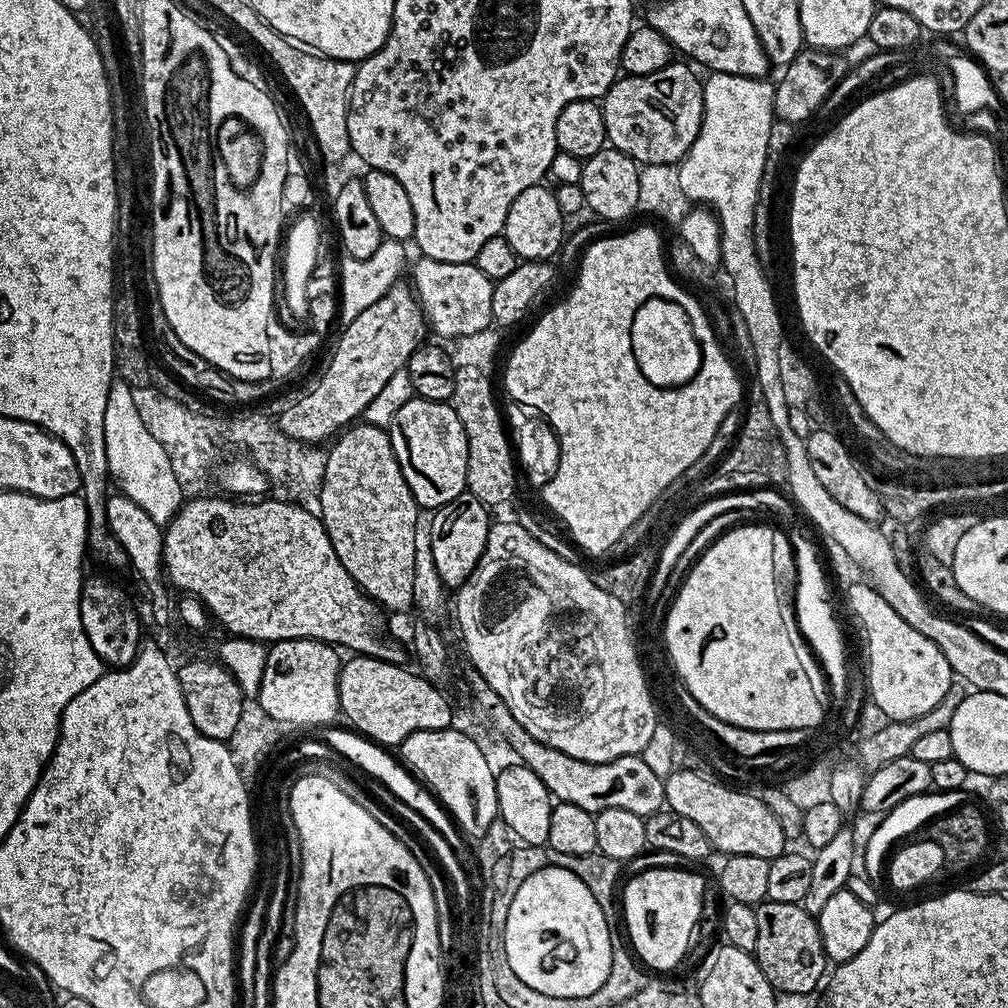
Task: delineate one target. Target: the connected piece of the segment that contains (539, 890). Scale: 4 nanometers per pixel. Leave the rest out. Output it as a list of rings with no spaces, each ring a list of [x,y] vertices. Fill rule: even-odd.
[[[549,866],[530,874],[530,878],[518,886],[514,902],[510,902],[504,912],[504,921],[504,945],[510,967],[522,982],[526,982],[526,986],[538,990],[538,994],[550,994],[550,998],[578,998],[584,1002],[602,986],[602,982],[606,982],[608,976],[613,975],[613,929],[602,914],[602,906],[594,902],[594,894],[590,894],[582,878],[574,878],[570,870]]]

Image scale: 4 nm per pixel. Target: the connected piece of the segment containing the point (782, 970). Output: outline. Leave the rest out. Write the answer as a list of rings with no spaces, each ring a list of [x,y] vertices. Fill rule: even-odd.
[[[770,899],[755,905],[755,909],[758,940],[754,955],[770,986],[776,989],[777,993],[804,995],[815,993],[815,988],[817,987],[817,991],[821,987],[830,964],[828,957],[824,955],[817,917],[808,914],[802,904],[774,902]]]

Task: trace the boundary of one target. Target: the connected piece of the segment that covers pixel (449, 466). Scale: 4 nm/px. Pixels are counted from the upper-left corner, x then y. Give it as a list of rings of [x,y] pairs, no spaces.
[[[413,398],[393,416],[390,435],[406,486],[421,509],[435,510],[467,489],[467,438],[451,403]]]

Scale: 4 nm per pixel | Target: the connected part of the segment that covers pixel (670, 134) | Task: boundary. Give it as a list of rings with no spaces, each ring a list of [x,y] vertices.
[[[673,62],[654,74],[641,76],[621,75],[611,84],[602,98],[604,121],[606,122],[607,143],[622,154],[626,154],[637,165],[670,164],[679,165],[684,155],[694,146],[704,117],[704,86],[701,77],[696,77],[684,64]]]

